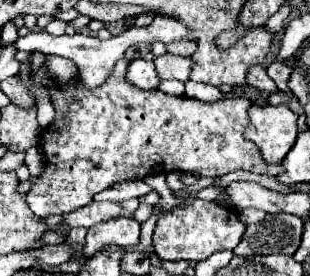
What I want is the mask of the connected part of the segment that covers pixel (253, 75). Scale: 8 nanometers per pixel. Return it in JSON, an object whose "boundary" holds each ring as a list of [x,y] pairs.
{"boundary":[[[255,64],[255,66],[249,68],[249,72],[247,72],[247,84],[255,86],[259,90],[265,90],[267,94],[271,94],[271,92],[277,90],[275,82],[267,76],[267,72],[265,72],[265,68],[261,64]]]}

